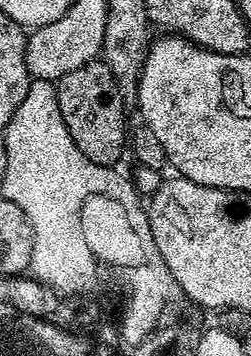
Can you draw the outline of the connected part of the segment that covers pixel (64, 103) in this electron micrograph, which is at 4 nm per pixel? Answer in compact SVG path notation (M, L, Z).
M95 58L64 74L57 81L58 105L64 118L64 126L68 126L68 134L72 134L72 142L92 162L107 166L117 165L122 151L128 148L128 128L126 132L126 111L128 105L121 98L116 78L112 70L101 59Z

